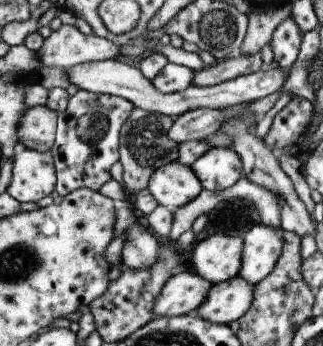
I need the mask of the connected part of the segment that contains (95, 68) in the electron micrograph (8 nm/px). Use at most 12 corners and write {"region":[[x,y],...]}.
{"region":[[115,59],[62,69],[68,85],[170,118],[275,93],[289,68],[162,94]]}

